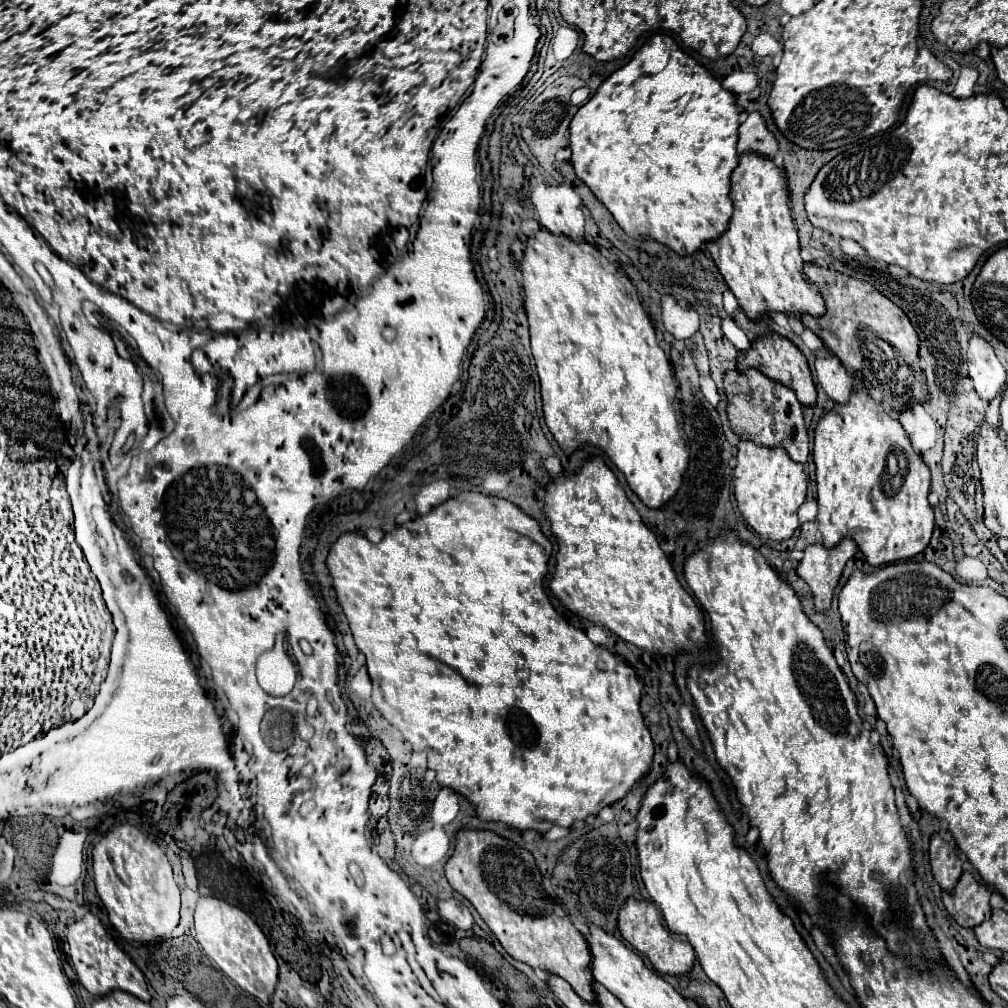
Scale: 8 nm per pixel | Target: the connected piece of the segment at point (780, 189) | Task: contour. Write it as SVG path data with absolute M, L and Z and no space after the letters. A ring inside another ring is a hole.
M744 153L740 157L738 167L732 173L732 189L730 189L730 199L734 205L734 213L728 225L728 231L718 239L708 243L708 251L728 285L728 289L734 293L740 309L746 313L748 319L756 321L762 315L768 313L784 313L784 315L794 315L800 317L804 313L812 317L822 317L826 313L822 295L818 293L818 287L808 283L802 265L804 261L800 259L800 247L798 247L798 235L792 225L790 209L786 205L788 193L786 193L786 181L780 177L778 167L774 161L762 161L762 157L754 157L754 153Z

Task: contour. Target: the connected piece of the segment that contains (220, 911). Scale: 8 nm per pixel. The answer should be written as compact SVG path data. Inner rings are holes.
M200 897L194 913L196 925L196 941L208 959L212 959L212 967L222 971L228 979L236 981L244 991L254 995L260 1001L268 1001L278 983L278 963L270 951L270 943L262 929L254 923L250 915L246 915L240 907L234 907L216 897Z

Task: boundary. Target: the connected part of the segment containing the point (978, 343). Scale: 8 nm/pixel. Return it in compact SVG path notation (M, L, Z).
M976 333L972 335L968 347L968 375L974 381L976 393L984 401L992 401L1004 393L1006 371L990 343Z

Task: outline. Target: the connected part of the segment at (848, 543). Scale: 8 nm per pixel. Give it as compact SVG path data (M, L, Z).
M844 539L834 549L826 549L824 545L806 547L804 559L800 561L796 573L800 579L808 583L814 595L814 609L818 613L828 611L840 575L854 553L856 553L856 545L852 539Z

